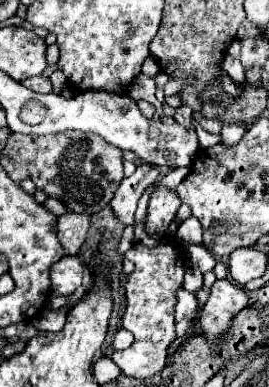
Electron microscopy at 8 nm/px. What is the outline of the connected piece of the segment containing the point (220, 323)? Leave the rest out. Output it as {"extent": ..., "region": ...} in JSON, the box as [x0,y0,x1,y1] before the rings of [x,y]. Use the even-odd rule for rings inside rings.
{"extent":[200,278,248,340],"region":[[[230,278],[216,280],[210,288],[210,298],[202,306],[200,324],[206,340],[216,340],[232,324],[234,316],[248,306],[246,292]]]}

